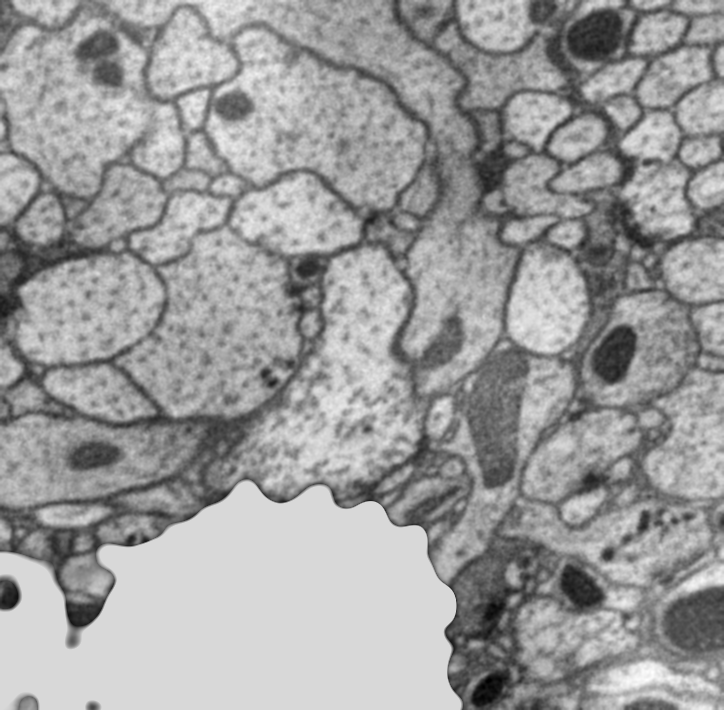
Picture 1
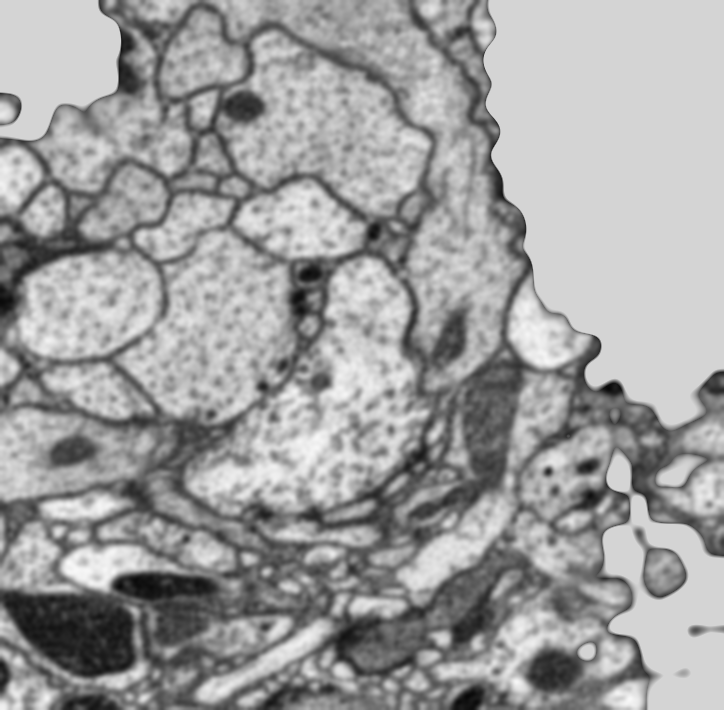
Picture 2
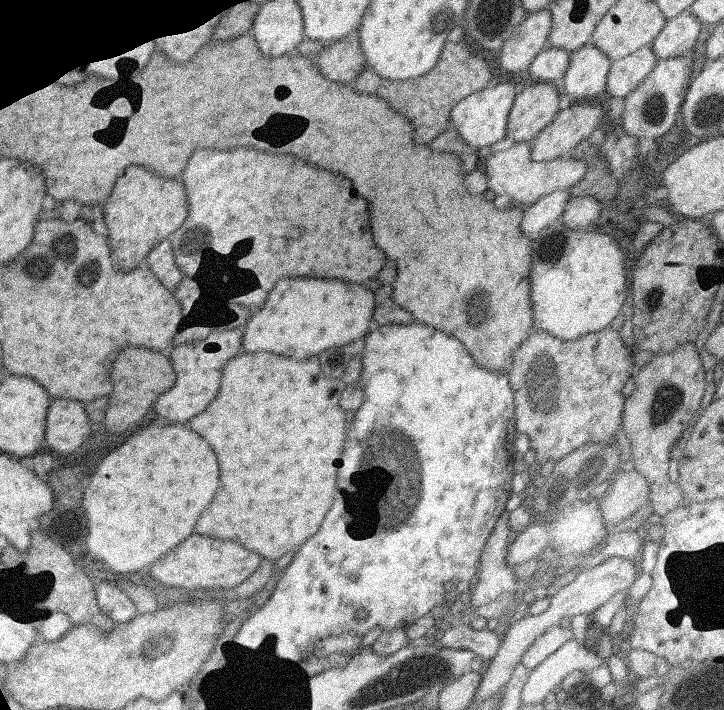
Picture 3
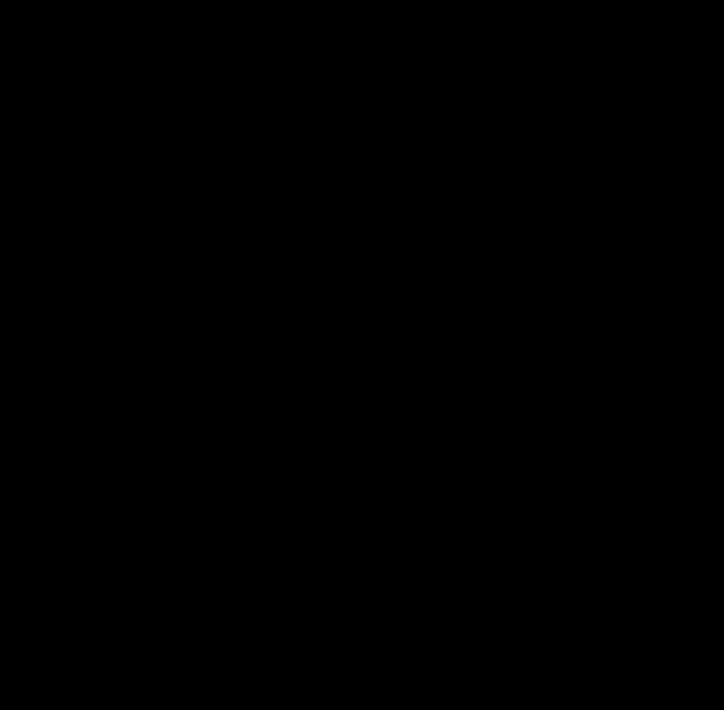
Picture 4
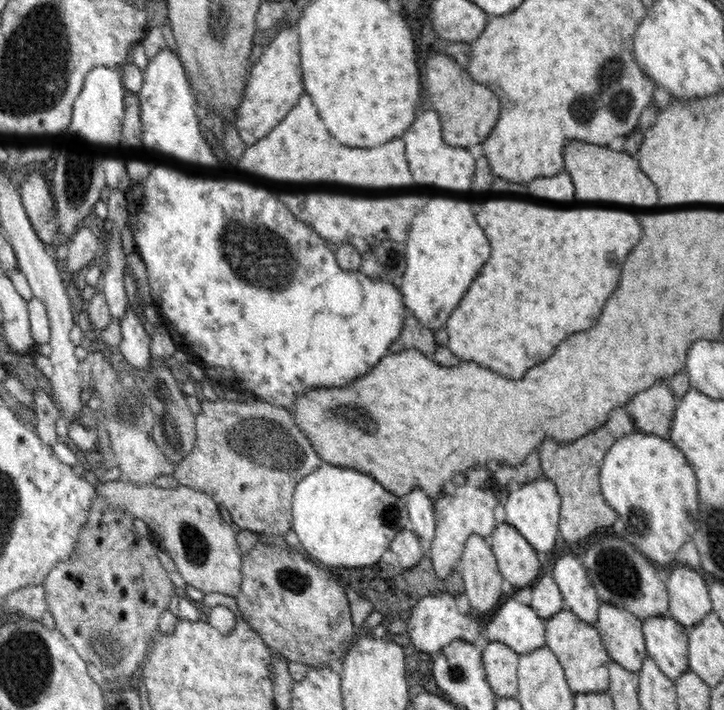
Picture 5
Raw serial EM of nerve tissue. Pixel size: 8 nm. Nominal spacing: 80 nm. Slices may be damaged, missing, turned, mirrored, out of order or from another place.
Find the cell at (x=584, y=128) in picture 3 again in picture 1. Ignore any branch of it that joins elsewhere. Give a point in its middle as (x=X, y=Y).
(x=597, y=171)

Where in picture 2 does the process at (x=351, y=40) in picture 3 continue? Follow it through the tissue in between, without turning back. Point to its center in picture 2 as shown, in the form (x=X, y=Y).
(x=444, y=12)

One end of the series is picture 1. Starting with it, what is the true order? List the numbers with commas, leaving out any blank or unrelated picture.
1, 2, 5, 3

